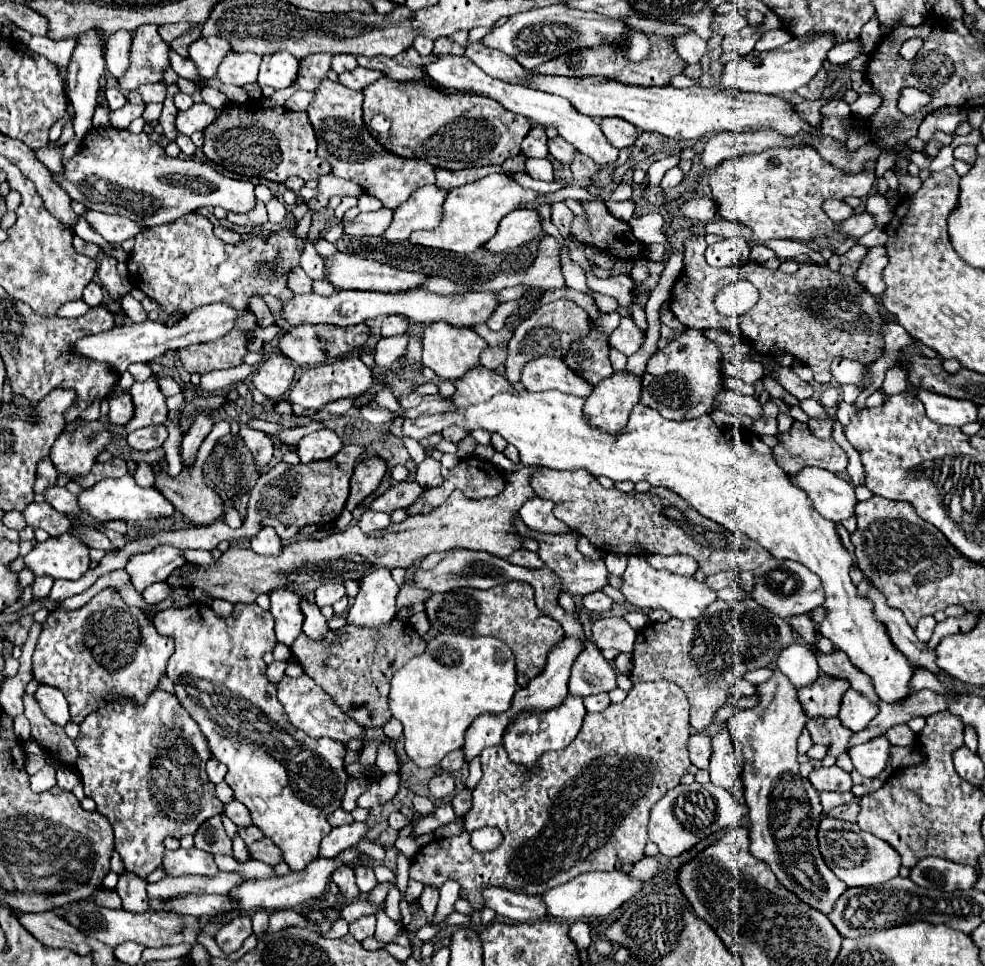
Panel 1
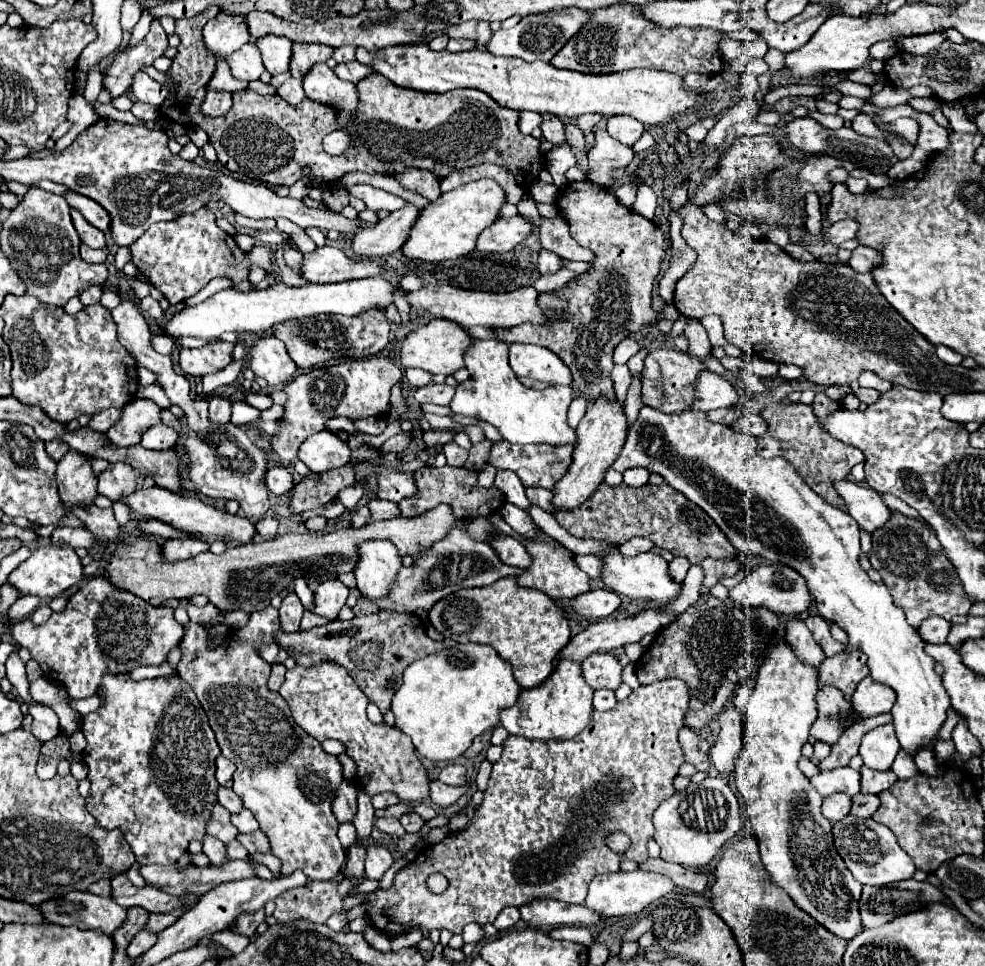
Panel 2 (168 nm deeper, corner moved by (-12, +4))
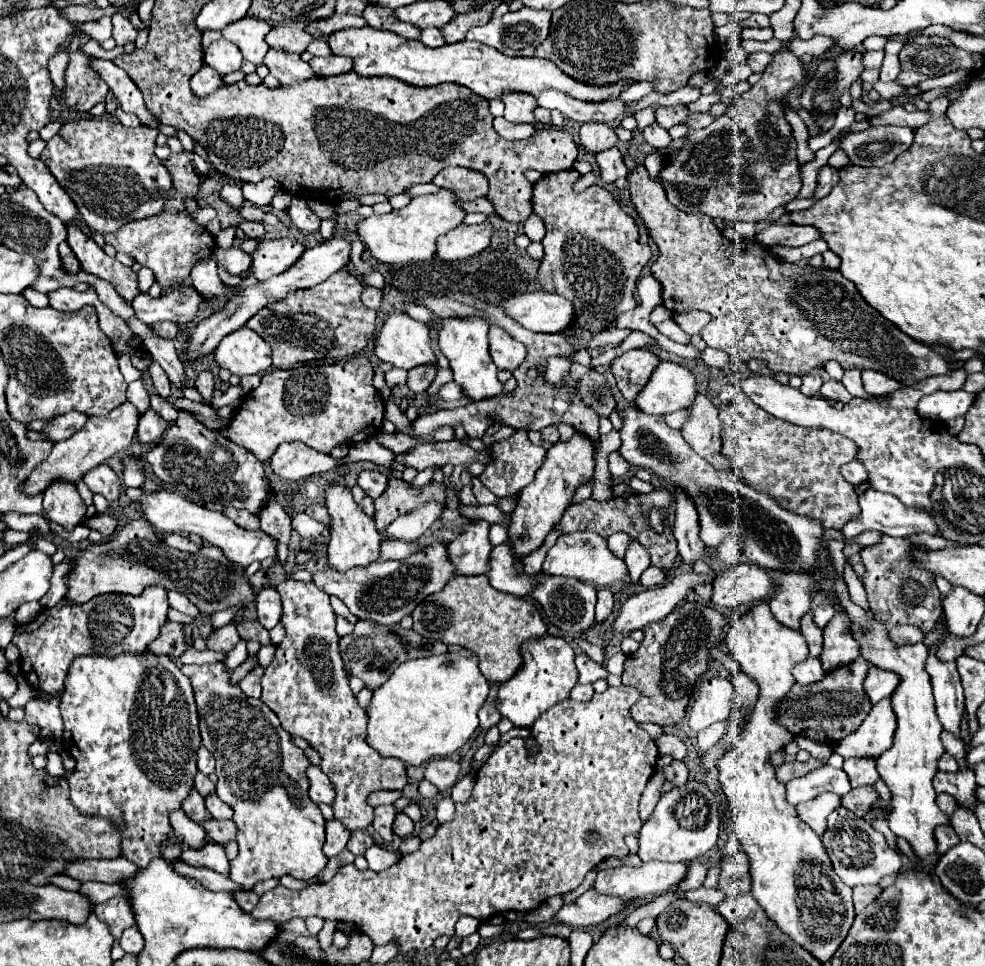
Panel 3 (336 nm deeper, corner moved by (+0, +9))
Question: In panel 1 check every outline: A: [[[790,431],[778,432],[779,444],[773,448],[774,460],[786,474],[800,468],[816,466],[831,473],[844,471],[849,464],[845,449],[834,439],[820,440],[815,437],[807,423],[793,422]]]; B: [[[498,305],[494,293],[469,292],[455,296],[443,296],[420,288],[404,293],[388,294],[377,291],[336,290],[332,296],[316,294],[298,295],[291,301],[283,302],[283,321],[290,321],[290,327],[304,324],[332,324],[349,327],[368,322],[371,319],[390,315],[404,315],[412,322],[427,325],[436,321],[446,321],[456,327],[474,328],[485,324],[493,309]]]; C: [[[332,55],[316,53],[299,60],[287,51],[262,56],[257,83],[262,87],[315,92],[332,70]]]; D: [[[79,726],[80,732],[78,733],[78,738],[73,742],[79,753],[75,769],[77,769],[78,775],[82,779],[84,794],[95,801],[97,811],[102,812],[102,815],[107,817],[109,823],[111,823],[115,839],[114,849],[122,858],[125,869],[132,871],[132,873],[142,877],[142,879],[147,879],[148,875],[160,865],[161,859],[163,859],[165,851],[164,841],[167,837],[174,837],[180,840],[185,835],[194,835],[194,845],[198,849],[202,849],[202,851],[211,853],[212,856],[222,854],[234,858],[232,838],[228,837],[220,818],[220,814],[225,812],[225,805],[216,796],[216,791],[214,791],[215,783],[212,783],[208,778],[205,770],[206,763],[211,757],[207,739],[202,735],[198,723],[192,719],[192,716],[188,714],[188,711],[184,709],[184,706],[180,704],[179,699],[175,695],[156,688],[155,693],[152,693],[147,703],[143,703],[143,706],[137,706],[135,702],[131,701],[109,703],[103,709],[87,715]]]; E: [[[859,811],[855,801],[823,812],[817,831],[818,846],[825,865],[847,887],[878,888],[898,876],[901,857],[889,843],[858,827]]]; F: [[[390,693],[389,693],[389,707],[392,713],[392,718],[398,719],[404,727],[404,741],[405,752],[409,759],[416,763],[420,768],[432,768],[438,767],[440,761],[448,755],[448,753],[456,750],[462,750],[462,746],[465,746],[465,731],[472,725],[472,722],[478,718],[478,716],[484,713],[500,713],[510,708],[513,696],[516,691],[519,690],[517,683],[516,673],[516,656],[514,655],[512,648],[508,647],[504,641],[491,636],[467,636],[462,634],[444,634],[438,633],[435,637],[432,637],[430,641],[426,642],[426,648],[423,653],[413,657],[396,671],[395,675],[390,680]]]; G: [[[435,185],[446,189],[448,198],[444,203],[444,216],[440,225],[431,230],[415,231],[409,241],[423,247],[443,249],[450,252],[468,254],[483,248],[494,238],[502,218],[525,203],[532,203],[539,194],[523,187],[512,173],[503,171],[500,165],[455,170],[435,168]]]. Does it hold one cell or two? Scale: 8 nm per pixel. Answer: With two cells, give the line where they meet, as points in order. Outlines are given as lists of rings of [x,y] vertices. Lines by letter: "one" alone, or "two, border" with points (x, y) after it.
A: one
B: one
C: two, border (299, 60), (298, 77), (289, 88)
D: two, border (219, 814), (208, 818), (194, 834)
E: two, border (823, 816), (834, 816), (856, 823)
F: one
G: two, border (503, 172), (493, 172), (473, 182), (451, 188), (448, 191)

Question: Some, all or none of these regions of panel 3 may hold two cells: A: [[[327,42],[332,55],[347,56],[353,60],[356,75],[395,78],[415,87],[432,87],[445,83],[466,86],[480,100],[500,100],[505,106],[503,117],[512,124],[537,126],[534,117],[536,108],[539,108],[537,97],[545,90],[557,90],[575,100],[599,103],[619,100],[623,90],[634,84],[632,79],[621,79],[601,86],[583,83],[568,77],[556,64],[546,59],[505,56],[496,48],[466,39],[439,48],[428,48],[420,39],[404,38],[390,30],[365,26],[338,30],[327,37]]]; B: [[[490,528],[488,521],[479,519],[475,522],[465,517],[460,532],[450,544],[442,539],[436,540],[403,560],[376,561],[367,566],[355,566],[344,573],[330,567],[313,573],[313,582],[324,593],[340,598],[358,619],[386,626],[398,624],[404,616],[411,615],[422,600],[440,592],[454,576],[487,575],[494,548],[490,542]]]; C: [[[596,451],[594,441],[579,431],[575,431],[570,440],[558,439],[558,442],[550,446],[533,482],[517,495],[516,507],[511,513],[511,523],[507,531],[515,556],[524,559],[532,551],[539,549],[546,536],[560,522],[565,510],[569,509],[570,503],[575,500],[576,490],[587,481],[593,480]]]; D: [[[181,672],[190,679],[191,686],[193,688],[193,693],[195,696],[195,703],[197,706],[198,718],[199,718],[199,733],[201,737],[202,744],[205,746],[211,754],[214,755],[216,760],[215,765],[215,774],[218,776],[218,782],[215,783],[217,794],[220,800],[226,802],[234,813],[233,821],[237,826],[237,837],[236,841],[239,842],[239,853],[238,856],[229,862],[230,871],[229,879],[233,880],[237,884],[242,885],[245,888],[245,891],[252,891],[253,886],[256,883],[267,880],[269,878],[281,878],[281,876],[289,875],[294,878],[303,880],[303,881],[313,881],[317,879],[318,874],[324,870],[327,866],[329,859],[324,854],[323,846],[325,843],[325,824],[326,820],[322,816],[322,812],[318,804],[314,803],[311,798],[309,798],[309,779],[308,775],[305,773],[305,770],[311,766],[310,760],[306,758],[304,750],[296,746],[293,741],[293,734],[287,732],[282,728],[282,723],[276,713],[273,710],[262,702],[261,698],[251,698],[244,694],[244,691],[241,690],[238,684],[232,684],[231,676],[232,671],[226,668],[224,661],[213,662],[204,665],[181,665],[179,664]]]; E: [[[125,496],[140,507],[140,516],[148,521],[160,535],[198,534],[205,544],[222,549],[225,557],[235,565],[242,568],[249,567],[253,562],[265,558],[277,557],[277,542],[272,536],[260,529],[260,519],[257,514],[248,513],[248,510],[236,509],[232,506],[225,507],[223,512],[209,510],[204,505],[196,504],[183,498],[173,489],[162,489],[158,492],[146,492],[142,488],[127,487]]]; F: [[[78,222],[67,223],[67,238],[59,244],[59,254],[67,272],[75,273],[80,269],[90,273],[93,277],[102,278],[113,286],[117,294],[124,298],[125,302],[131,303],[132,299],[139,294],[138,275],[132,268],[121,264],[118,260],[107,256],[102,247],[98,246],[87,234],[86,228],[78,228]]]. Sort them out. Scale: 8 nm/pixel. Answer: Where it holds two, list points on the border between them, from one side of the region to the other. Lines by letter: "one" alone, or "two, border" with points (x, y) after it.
A: two, border (536, 97), (531, 93), (518, 91), (506, 93), (501, 98), (501, 101)
B: two, border (448, 544), (448, 559), (457, 574)
C: one
D: one
E: two, border (222, 513), (227, 515), (237, 525), (246, 529), (259, 529)
F: two, border (65, 238), (73, 253), (81, 268)

